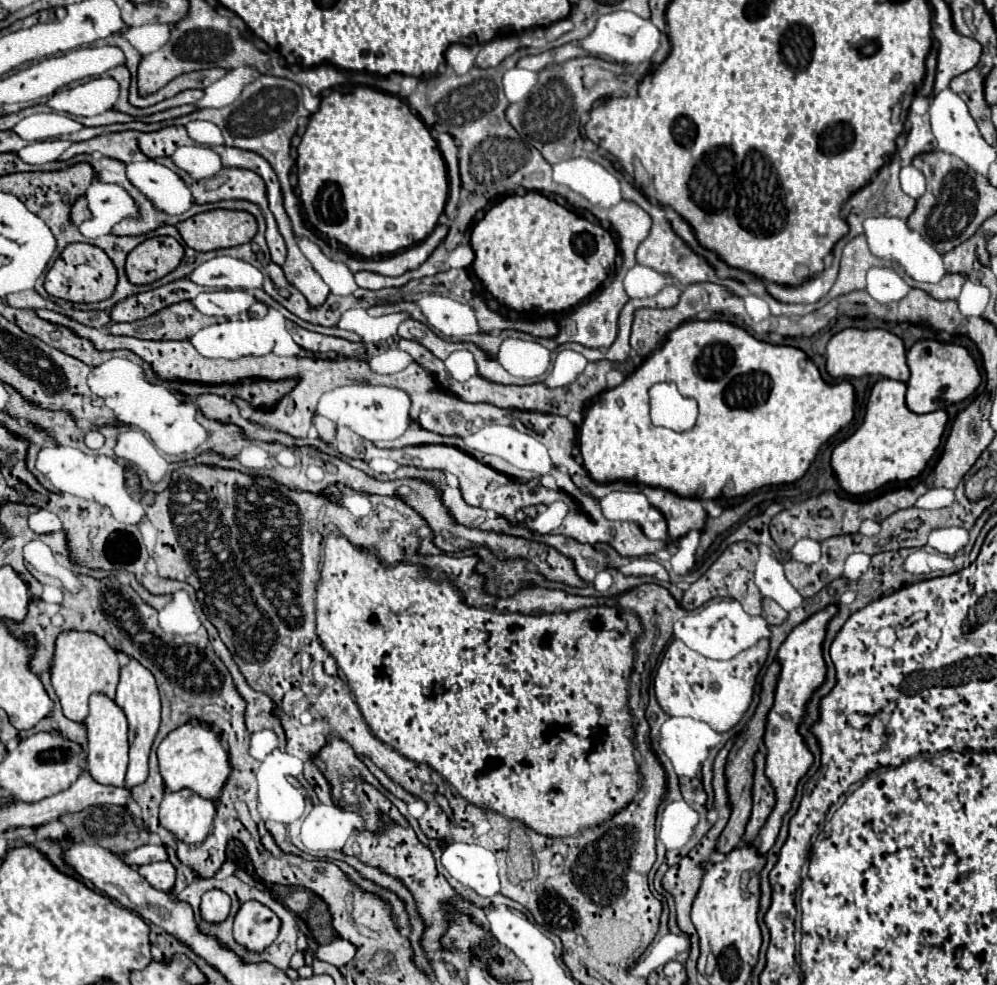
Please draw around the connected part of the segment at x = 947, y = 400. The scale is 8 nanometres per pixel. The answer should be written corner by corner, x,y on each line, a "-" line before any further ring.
921,340
913,344
907,352
907,366
911,370
911,378
907,382
907,398
905,404
915,414
929,414
933,410
947,408
949,404
963,402
969,398
979,382
981,376
969,352
957,344
943,344
937,340

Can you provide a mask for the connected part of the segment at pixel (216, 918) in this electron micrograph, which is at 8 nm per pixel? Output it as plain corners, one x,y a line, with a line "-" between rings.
221,890
205,892
201,900
201,918
209,924
219,924
229,916
231,898

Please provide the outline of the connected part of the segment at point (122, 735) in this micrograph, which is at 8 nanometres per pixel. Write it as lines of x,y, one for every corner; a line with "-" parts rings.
93,694
89,698
89,716
85,720
87,728
87,770
89,774
107,786
123,786
127,772
127,718
123,710
105,694

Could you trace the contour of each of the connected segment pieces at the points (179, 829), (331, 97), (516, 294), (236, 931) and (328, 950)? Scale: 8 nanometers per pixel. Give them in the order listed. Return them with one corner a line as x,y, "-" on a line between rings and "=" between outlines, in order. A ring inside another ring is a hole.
191,790
165,792
159,822
169,830
177,840
199,846
211,832
215,818
215,802
197,796
=
357,86
351,92
329,92
327,96
321,98
321,106
319,110
309,118
307,130
301,138
301,144
297,148
297,186
299,186
299,196
301,196
301,206
307,214
307,220
311,226
315,226
321,234
325,234
331,240
337,240
339,244
347,246
353,254
363,256
363,258
375,258
375,256
391,256
395,252
401,252
417,242
423,242
433,228
437,226
439,216
443,214
445,208
445,200
447,200
447,190
449,190
449,182
447,182
447,170
445,170
445,162
441,158
441,152
437,148
437,142
431,138
427,126
419,120
419,116
407,106
407,102
403,102
399,96
387,94
387,92
379,92
367,86
=
539,192
503,198
483,216
483,220
475,224
469,244
475,252
473,272
497,302
517,312
531,312
537,308
541,314
569,310
591,296
613,274
617,256
617,246
607,230
577,216
565,206
559,206
=
249,900
241,906
233,924
233,938
249,952
263,952
273,944
281,928
281,920
263,904
=
335,938
333,942
325,944
325,946
319,946
317,950
313,950
313,958
321,960
321,962
327,962
327,964
333,964
337,968
345,966
349,960
353,960
355,956
355,946
347,940
341,940
341,938

